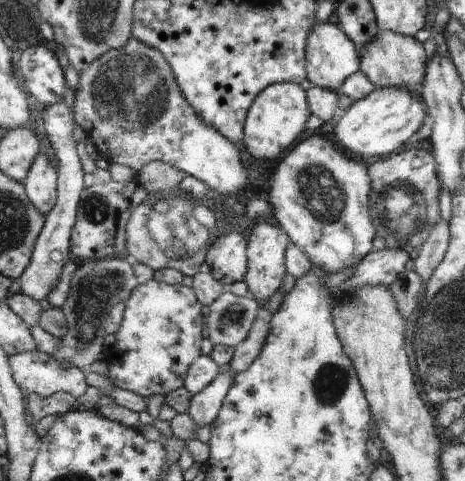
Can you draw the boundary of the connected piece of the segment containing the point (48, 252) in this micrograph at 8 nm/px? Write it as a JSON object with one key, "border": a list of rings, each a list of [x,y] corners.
{"border":[[[58,103],[48,106],[44,111],[45,128],[55,150],[58,160],[57,171],[59,172],[59,183],[57,184],[57,205],[56,208],[46,217],[44,230],[41,232],[30,266],[20,277],[21,292],[36,300],[47,299],[48,295],[61,281],[65,266],[70,262],[71,236],[77,223],[78,207],[81,201],[84,188],[84,167],[80,163],[76,143],[74,143],[74,127],[76,127],[75,115],[68,105]]]}

